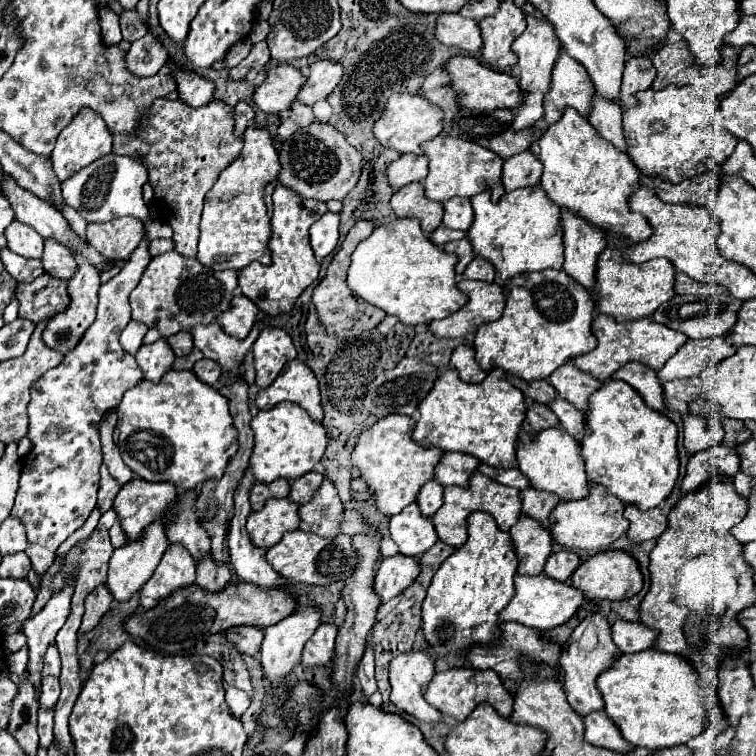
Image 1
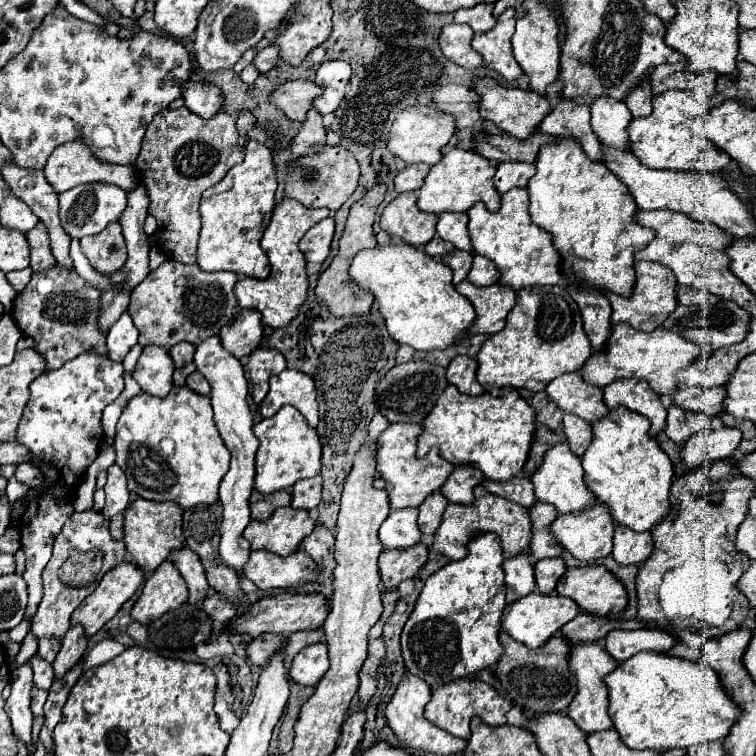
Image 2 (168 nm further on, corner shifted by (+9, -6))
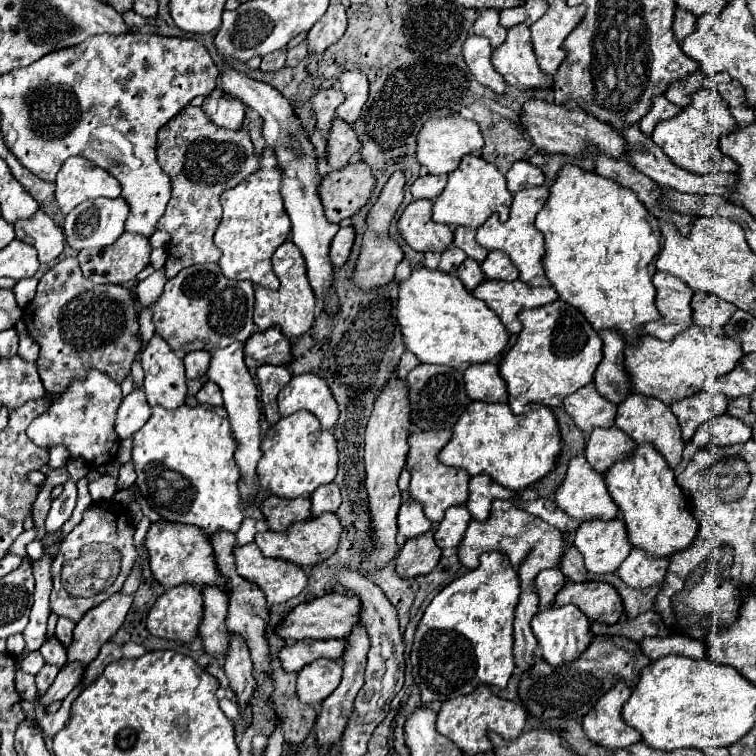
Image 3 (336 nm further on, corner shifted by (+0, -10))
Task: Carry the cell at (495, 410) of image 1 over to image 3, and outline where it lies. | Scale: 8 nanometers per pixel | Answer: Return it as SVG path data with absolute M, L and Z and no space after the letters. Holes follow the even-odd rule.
M471 402L469 410L465 410L457 420L457 426L453 426L451 442L439 454L443 464L461 468L473 476L469 482L469 502L465 506L479 522L487 520L493 500L515 500L515 490L523 490L533 482L539 482L557 466L561 434L555 414L551 408L541 404L529 404L527 408L531 408L527 414L513 414L509 404Z

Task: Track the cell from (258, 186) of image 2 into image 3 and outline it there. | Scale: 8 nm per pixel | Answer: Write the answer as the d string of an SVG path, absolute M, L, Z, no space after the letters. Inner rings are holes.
M265 148L261 156L261 170L251 174L245 182L227 190L221 196L223 220L215 232L215 246L223 252L219 266L227 278L249 280L253 284L277 290L279 280L271 270L271 256L291 232L291 222L281 196L281 166L273 148Z

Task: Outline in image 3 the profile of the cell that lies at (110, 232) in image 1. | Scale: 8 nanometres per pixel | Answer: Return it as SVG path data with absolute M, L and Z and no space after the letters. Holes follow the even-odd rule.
M123 232L115 244L107 248L97 248L97 250L83 250L79 252L77 260L79 260L83 276L89 278L93 284L125 284L129 280L135 280L135 276L145 266L149 266L149 254L151 254L149 238L141 234Z

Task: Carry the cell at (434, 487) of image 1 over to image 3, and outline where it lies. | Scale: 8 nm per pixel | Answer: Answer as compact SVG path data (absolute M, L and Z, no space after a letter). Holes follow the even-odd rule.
M453 506L445 512L445 518L435 530L435 542L439 548L457 548L463 540L463 534L471 522L471 514L465 506Z

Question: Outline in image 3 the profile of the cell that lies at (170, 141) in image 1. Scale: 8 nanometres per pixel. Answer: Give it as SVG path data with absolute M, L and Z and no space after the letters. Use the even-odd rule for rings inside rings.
M187 106L181 114L171 118L161 130L159 130L159 142L157 142L157 162L163 168L165 174L171 178L173 194L167 204L165 214L157 222L157 230L165 230L171 234L171 242L167 244L167 262L165 262L165 276L167 280L175 278L183 268L195 266L195 264L207 264L207 262L219 262L221 250L213 244L213 234L221 222L221 204L219 196L243 182L249 174L259 170L259 158L255 156L253 144L249 140L249 134L245 128L241 130L225 130L215 126L201 108Z

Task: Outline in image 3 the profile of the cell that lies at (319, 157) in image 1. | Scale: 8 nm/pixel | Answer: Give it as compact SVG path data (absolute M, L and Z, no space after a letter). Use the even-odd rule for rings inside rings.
M353 162L345 170L331 172L319 186L321 202L329 222L355 216L371 198L375 176L365 162Z

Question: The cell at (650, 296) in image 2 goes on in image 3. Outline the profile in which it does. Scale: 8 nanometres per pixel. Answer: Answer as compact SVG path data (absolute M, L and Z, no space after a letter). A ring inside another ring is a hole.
M657 272L653 276L653 284L657 288L655 306L661 314L661 320L645 324L643 332L659 340L671 340L693 324L693 290L679 278L673 278L673 274L665 272Z

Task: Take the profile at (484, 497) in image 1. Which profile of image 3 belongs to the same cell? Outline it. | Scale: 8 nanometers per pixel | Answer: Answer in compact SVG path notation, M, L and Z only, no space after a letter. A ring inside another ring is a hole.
M497 500L493 502L493 510L489 514L489 520L483 524L483 522L477 522L473 520L469 524L469 530L465 532L465 538L459 546L459 560L463 566L467 566L469 570L475 570L479 566L479 556L485 554L485 552L501 552L509 558L511 566L515 570L519 570L519 566L523 564L523 560L529 556L529 552L535 548L535 546L551 546L553 548L553 568L559 566L565 550L567 550L567 542L563 540L563 534L545 524L541 518L517 508L513 502L505 502L505 500Z

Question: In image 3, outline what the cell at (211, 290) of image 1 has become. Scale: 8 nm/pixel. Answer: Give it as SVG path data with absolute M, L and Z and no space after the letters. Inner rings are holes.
M197 264L165 284L165 292L153 306L155 334L161 334L179 358L193 350L215 352L233 342L245 342L255 332L253 302L251 282L225 278L219 264Z

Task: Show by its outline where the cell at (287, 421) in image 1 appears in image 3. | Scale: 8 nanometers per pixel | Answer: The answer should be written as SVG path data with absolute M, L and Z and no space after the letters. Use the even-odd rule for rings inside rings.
M307 410L285 416L275 426L271 426L261 440L261 452L263 456L257 464L259 486L277 496L311 496L313 490L333 482L333 478L337 476L337 438L333 436L333 432L323 430L319 420Z

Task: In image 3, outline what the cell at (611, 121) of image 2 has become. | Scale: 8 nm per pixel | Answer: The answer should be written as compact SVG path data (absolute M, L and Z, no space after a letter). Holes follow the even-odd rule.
M631 126L629 130L623 130L623 136L627 138L629 146L637 146L637 154L633 154L633 166L643 172L645 176L649 176L653 182L657 182L659 186L665 186L665 188L673 188L677 192L683 192L683 194L699 194L699 196L705 196L705 194L721 194L721 190L725 190L725 182L733 182L733 174L693 174L693 172L687 172L679 166L675 166L671 162L671 158L665 158L665 154L661 152L659 146L655 146L651 142L651 138L647 138L645 134L641 134L639 126Z

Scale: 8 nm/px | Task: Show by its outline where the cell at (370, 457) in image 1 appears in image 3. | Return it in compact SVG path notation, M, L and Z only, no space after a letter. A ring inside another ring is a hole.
M437 430L437 432L419 432L409 436L409 456L407 456L407 468L411 470L411 498L417 498L425 510L425 516L439 524L445 516L445 510L451 506L461 506L469 498L469 474L465 470L457 470L451 466L445 466L439 462L439 452L443 446L451 440L451 430Z

